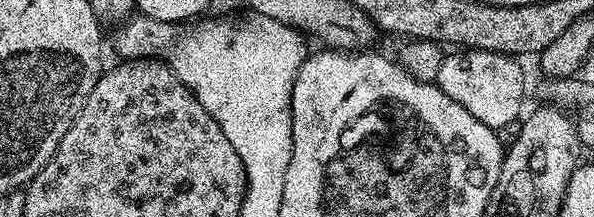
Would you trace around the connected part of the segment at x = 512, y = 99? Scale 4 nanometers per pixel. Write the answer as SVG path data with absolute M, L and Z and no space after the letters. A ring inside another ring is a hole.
M480 49L451 51L444 56L434 84L449 95L453 103L461 103L461 107L465 107L473 119L485 123L490 129L503 131L506 125L514 126L524 112L523 69L515 61L518 60L506 53Z

